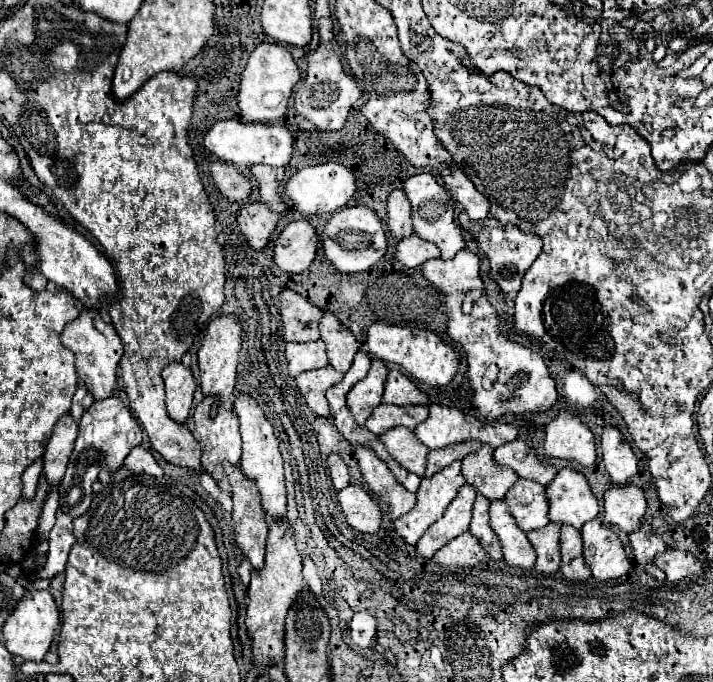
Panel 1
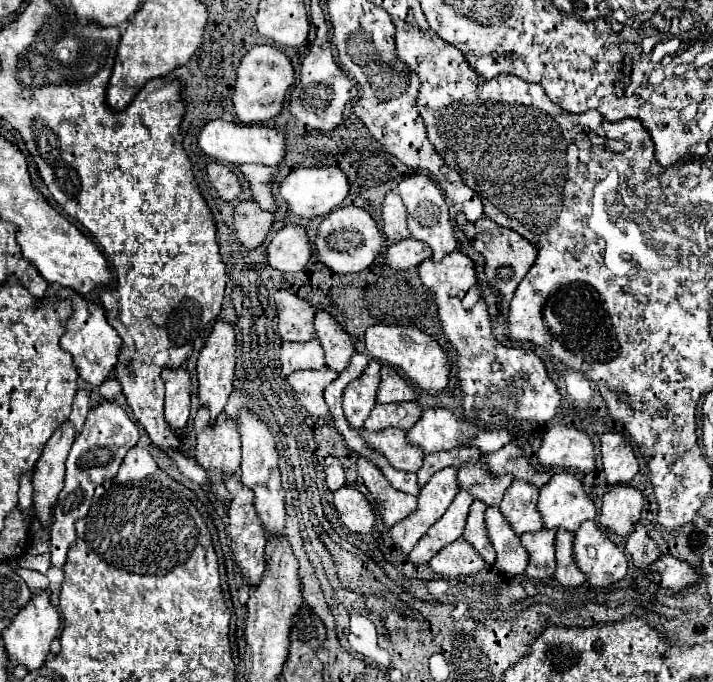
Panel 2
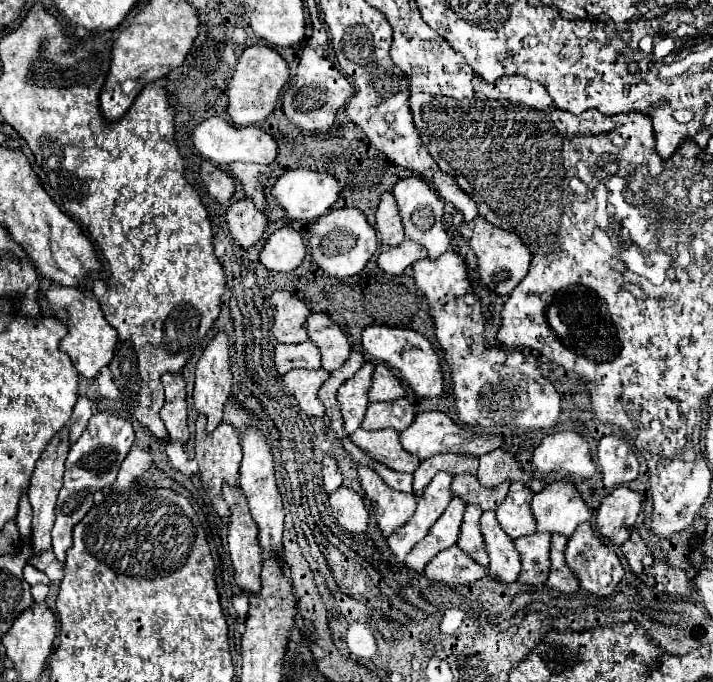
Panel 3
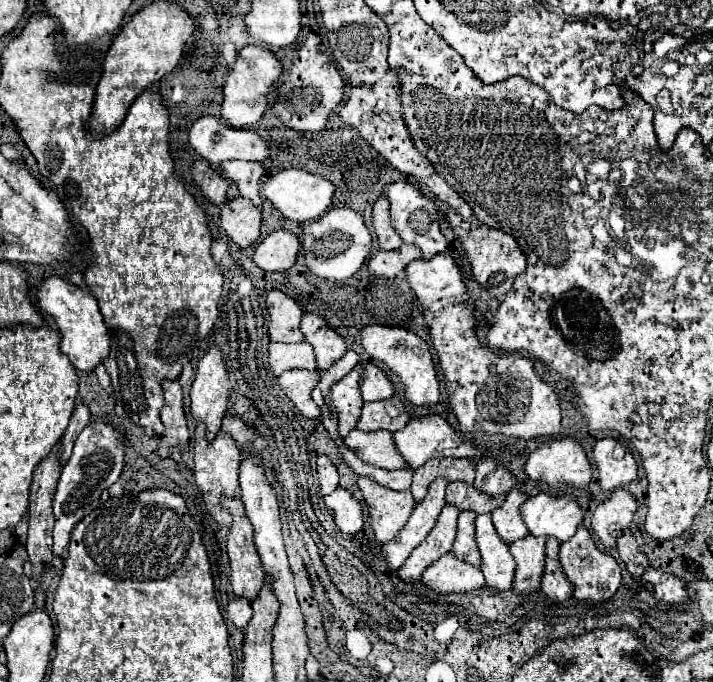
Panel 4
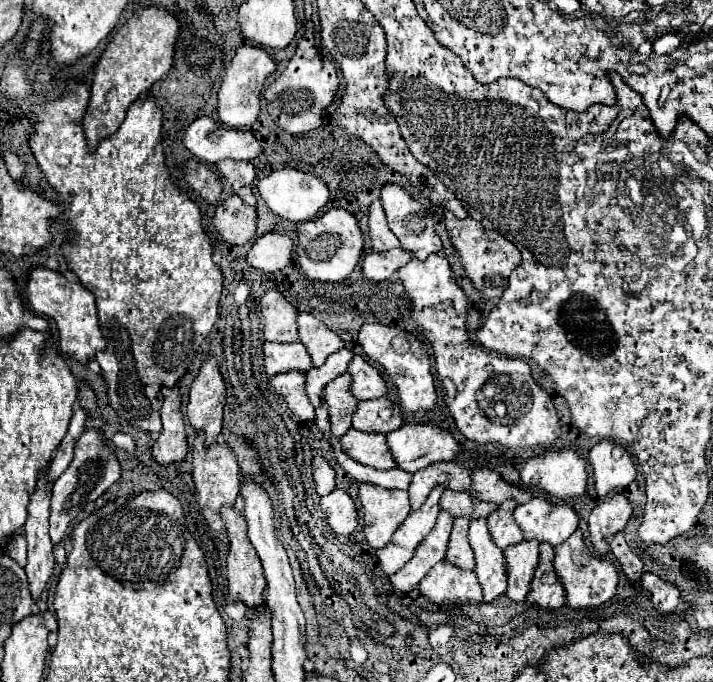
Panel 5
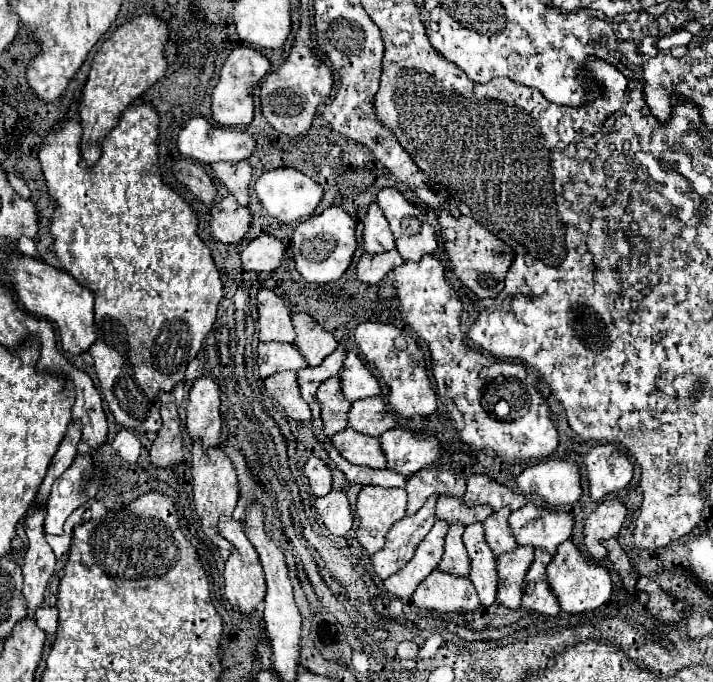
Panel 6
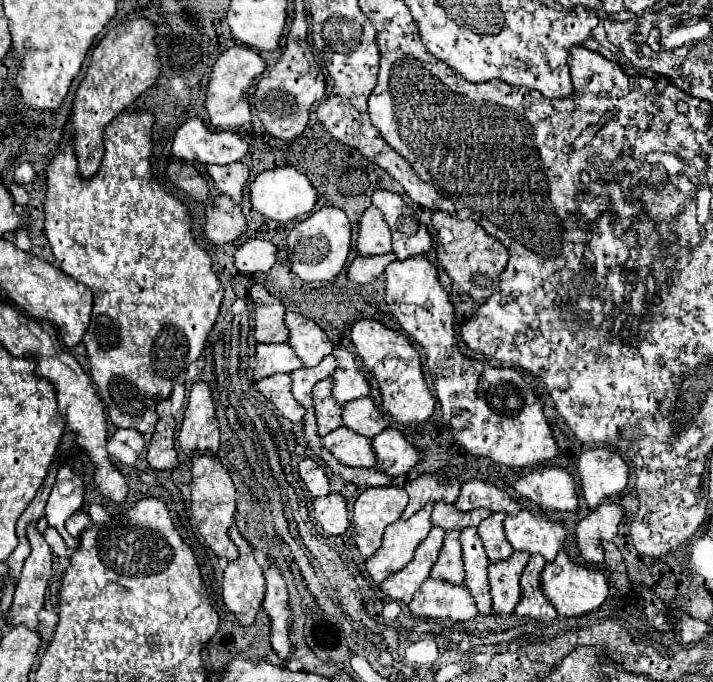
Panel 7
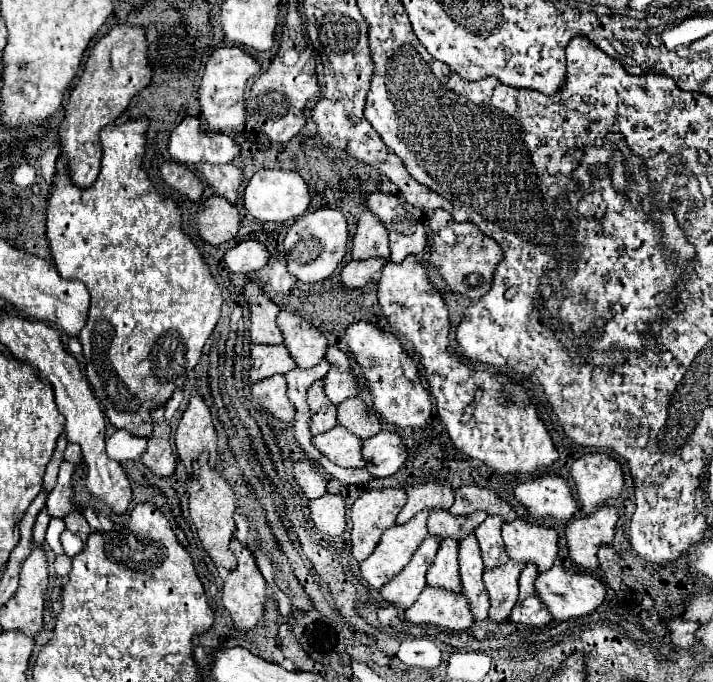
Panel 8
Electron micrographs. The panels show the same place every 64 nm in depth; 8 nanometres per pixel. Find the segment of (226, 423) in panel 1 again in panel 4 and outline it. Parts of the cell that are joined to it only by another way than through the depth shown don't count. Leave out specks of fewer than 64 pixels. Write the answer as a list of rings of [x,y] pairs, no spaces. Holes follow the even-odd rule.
[[[196,426],[196,434],[194,434],[194,480],[196,480],[196,486],[202,492],[202,500],[204,500],[206,512],[220,526],[230,524],[230,516],[220,506],[220,500],[224,496],[226,498],[238,496],[238,466],[240,466],[240,462],[242,462],[242,454],[240,454],[240,450],[236,448],[234,440],[228,434],[218,432],[214,442],[208,444],[206,436],[204,436],[204,426]],[[234,462],[236,462],[236,470],[234,470]]]

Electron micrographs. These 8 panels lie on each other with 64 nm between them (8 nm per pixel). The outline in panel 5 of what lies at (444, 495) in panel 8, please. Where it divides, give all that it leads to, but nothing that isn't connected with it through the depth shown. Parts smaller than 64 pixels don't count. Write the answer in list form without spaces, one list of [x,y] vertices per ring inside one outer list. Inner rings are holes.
[[[436,462],[412,474],[412,482],[408,488],[412,510],[418,510],[428,498],[430,490],[436,486],[444,486],[448,490],[468,490],[470,470],[466,470],[456,462]]]

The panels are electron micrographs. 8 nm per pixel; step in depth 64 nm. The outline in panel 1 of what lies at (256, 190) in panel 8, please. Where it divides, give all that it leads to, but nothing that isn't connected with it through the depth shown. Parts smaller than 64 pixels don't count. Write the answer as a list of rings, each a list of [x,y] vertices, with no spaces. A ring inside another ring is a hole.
[[[326,162],[320,166],[308,166],[292,174],[292,178],[284,186],[284,194],[296,206],[302,216],[324,216],[342,208],[356,192],[354,174],[336,162]]]

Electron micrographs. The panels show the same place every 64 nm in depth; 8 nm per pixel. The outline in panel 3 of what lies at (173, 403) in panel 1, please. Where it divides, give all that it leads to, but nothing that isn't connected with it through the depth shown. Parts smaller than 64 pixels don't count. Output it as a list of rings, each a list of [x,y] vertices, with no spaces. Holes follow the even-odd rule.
[[[182,372],[178,374],[164,374],[164,390],[166,390],[166,402],[160,410],[162,422],[168,430],[170,442],[188,442],[188,424],[186,424],[186,384],[182,380]]]

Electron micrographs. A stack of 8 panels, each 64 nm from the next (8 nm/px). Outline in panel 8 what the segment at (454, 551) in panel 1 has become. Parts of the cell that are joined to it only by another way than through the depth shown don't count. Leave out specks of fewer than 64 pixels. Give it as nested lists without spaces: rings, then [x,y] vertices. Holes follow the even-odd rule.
[[[426,586],[420,598],[404,612],[404,618],[410,624],[430,624],[452,632],[464,632],[474,622],[470,620],[470,610],[462,594],[446,594],[444,590],[434,590]]]

